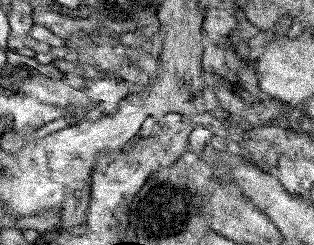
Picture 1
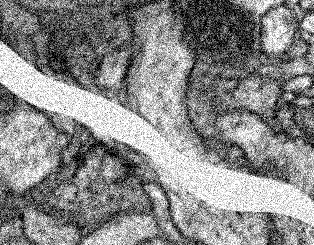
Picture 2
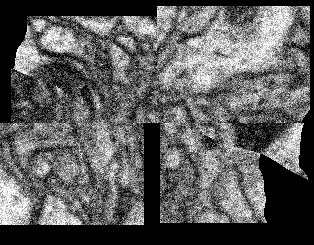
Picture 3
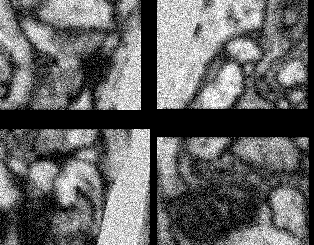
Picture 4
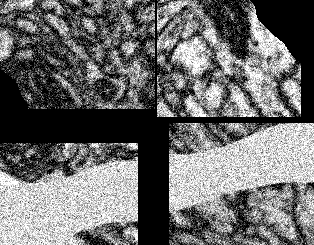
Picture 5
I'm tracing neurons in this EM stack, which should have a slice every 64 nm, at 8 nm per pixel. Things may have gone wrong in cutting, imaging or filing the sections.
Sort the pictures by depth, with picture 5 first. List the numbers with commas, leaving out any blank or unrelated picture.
5, 3, 1, 2, 4

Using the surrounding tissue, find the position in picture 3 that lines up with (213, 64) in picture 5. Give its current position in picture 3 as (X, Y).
(183, 144)

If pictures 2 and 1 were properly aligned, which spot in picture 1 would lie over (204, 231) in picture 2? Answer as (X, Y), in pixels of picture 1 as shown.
(150, 162)

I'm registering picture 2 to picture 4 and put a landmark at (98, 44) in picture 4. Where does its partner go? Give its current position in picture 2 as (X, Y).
(144, 191)

